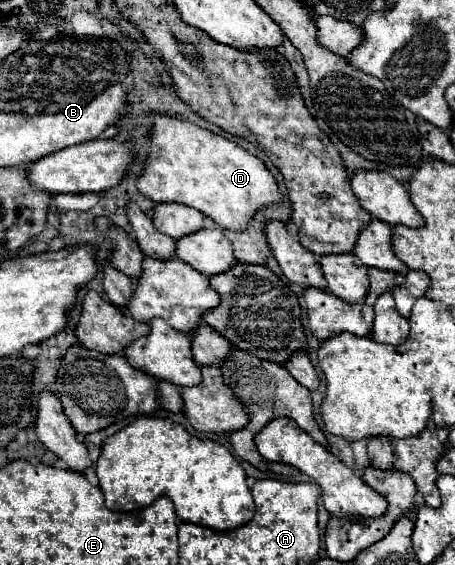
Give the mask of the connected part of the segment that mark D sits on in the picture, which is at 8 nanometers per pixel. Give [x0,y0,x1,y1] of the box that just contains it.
[137,114,281,232]

